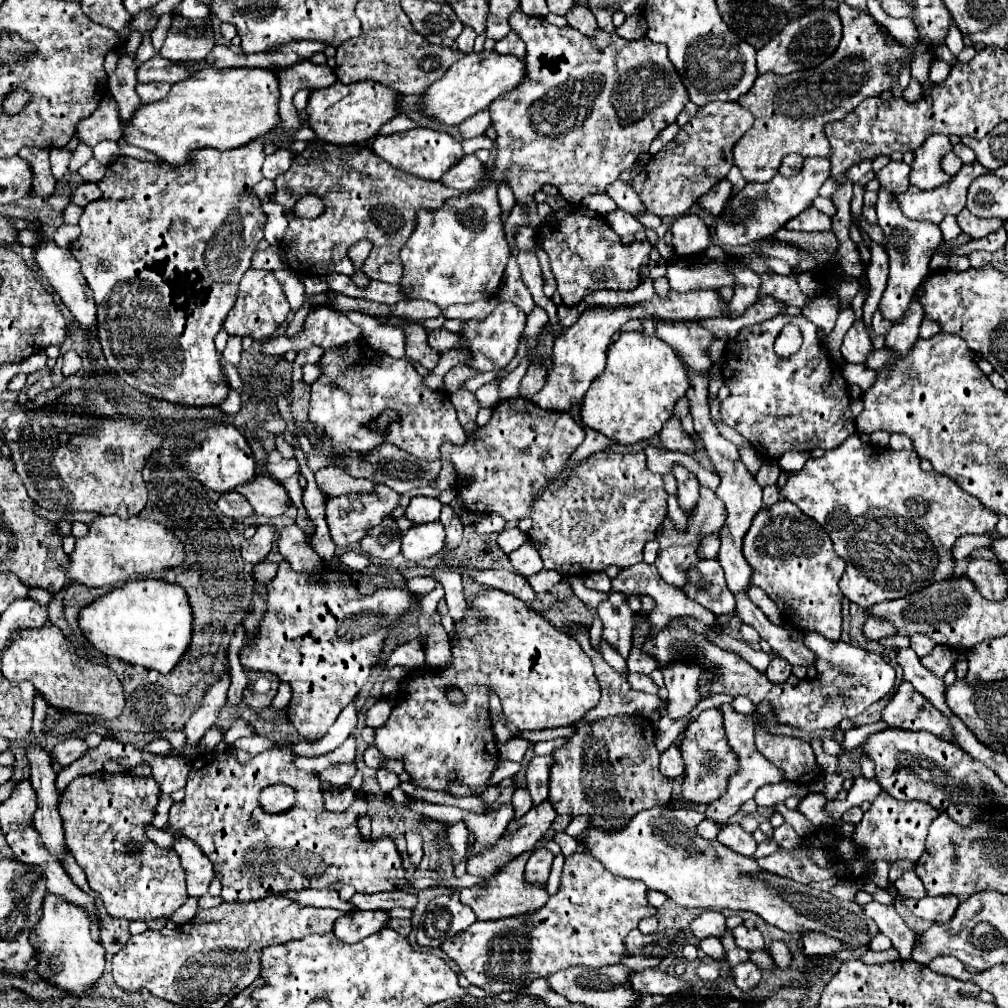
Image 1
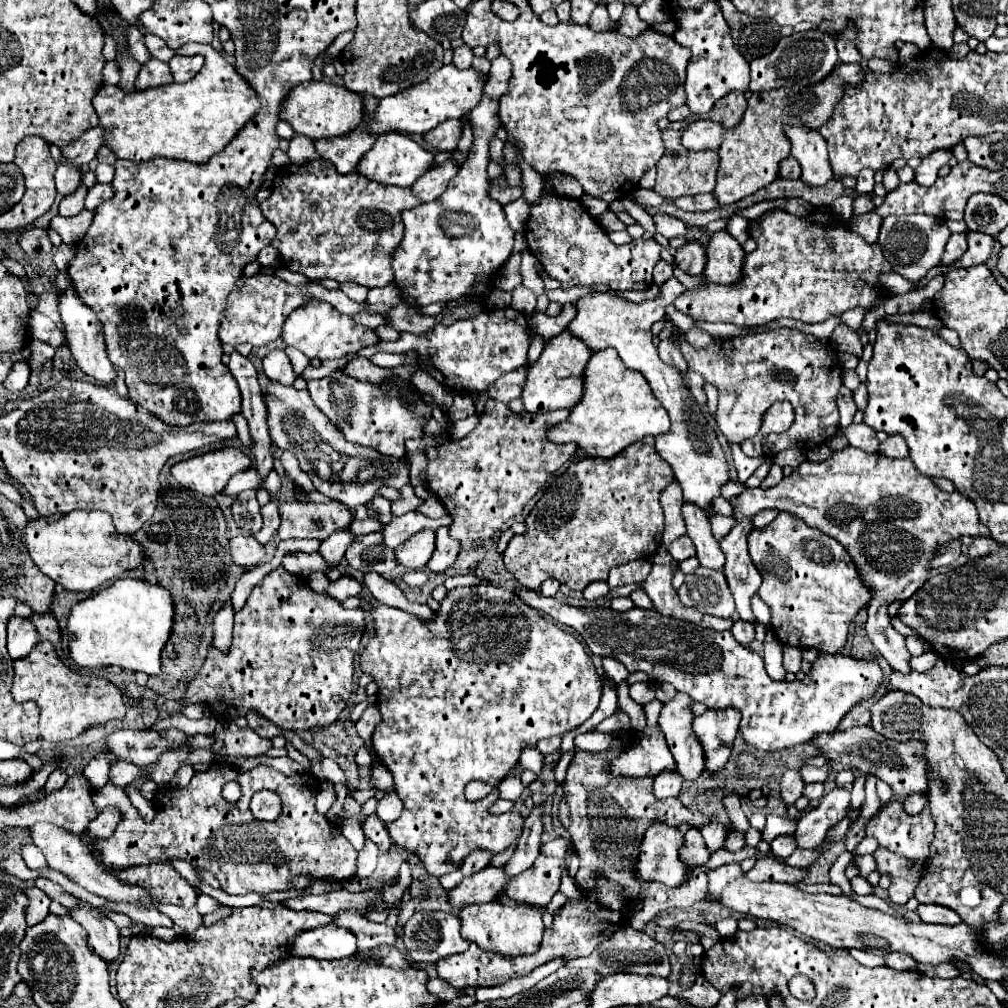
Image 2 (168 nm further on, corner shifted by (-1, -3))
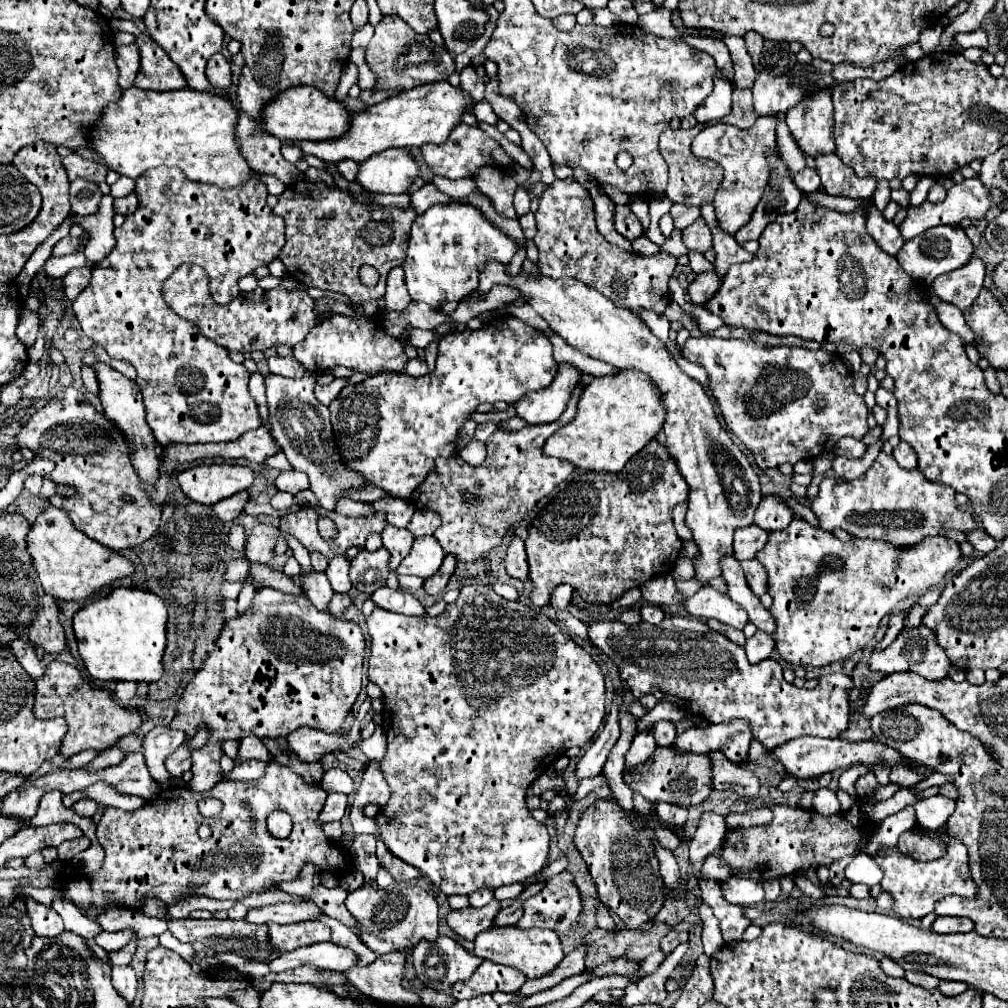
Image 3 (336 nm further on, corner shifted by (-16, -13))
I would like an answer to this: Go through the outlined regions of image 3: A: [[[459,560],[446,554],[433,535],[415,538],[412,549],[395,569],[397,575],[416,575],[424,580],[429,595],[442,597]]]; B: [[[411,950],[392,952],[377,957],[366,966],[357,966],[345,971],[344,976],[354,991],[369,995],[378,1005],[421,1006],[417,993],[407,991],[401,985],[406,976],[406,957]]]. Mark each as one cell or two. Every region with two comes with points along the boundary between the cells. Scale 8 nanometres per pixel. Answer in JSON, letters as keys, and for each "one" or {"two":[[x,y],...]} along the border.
{"A":{"two":[[447,554],[434,574],[424,580]]},"B":"one"}

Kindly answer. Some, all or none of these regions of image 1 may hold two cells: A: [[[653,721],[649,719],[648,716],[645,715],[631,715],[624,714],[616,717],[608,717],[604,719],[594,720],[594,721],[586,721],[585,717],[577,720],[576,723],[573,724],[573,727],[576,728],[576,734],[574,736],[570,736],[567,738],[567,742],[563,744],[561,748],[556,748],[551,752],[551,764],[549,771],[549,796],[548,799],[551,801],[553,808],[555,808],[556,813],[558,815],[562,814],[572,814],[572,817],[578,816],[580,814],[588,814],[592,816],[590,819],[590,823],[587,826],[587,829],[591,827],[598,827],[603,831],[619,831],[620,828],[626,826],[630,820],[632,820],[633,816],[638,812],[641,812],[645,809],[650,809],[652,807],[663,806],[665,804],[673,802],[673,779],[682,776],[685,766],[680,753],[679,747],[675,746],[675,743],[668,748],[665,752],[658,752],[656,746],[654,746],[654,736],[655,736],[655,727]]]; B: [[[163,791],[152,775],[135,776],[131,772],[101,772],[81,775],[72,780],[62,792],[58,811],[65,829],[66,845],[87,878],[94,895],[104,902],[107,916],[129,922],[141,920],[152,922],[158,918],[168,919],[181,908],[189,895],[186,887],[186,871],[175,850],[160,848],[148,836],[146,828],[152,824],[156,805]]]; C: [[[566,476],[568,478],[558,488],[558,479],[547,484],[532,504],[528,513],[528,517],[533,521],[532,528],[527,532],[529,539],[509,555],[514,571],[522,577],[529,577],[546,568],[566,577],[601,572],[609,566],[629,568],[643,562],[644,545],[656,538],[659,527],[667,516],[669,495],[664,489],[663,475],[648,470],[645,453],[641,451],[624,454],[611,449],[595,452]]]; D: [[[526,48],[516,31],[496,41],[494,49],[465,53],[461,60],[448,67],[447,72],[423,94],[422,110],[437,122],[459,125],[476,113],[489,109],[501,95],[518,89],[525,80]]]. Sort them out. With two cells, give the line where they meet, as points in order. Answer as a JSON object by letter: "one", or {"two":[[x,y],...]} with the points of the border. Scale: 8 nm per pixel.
{"A":{"two":[[661,754],[658,758],[659,771],[672,779]]},"B":"one","C":{"two":[[528,539],[535,547],[544,567]]},"D":{"two":[[493,49],[500,54],[516,55],[524,59]]}}

